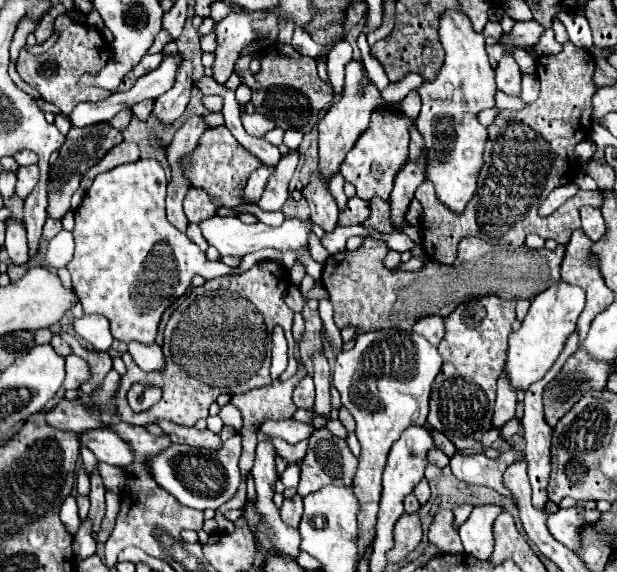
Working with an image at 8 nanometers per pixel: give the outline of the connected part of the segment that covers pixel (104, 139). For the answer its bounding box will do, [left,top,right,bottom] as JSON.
[48,123,122,219]

